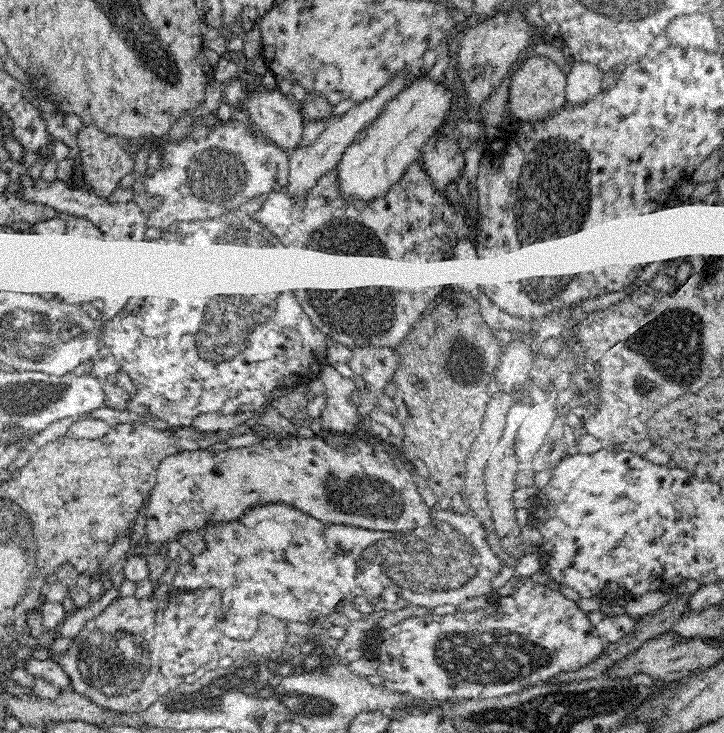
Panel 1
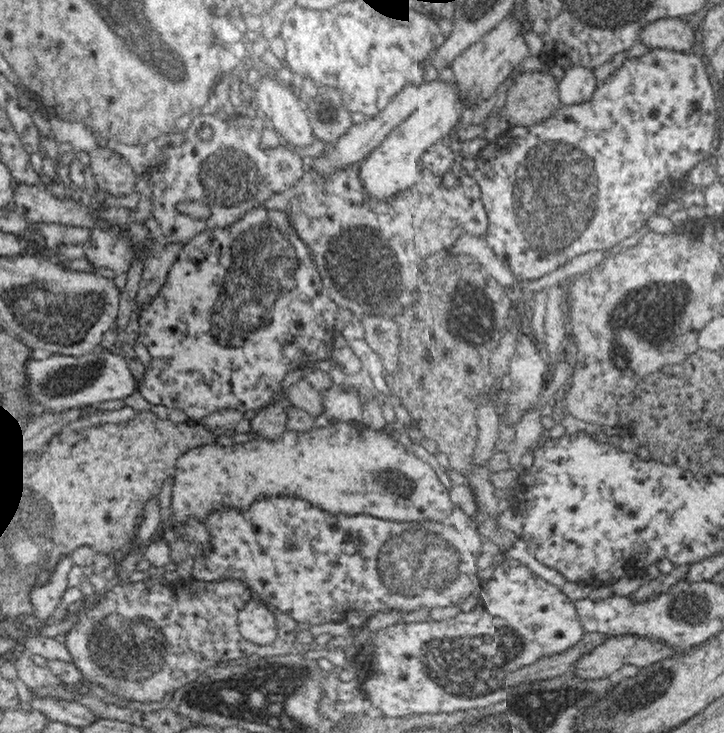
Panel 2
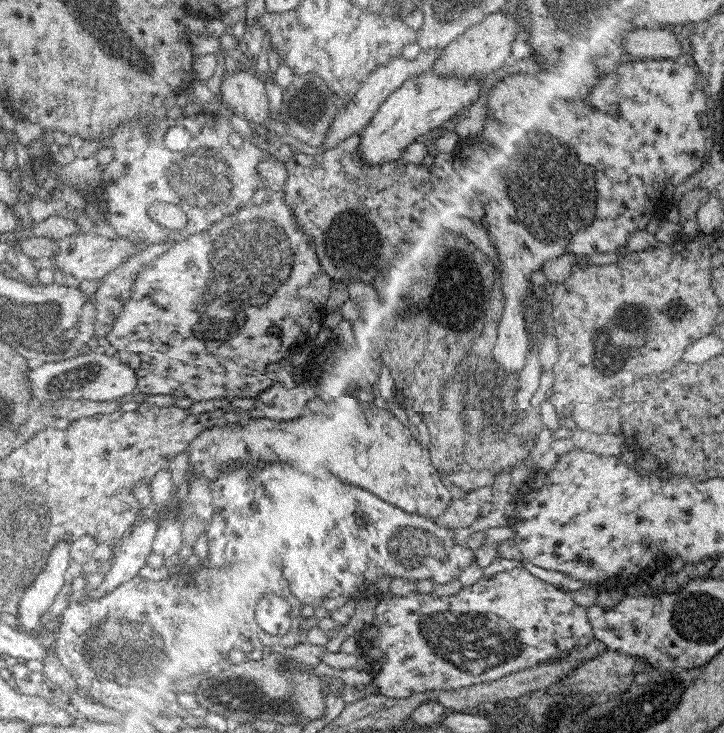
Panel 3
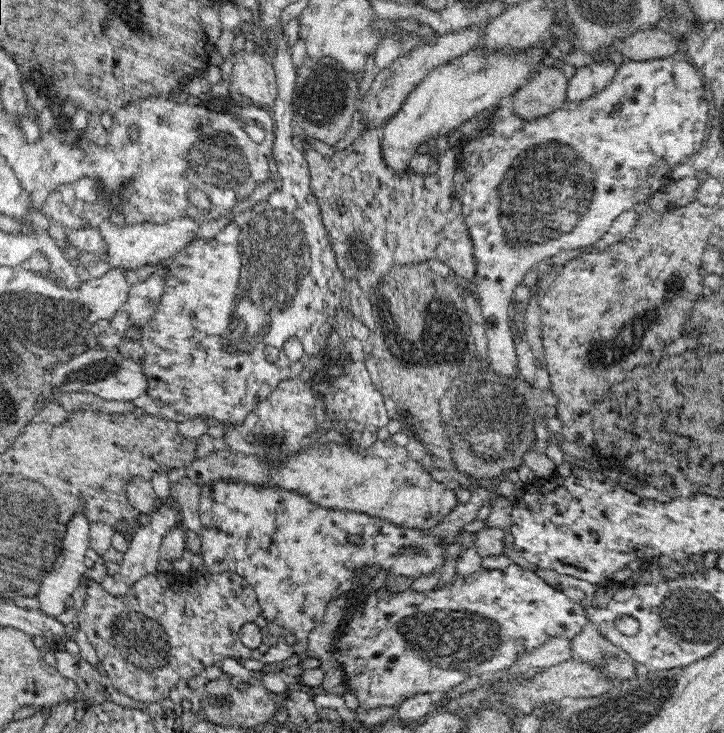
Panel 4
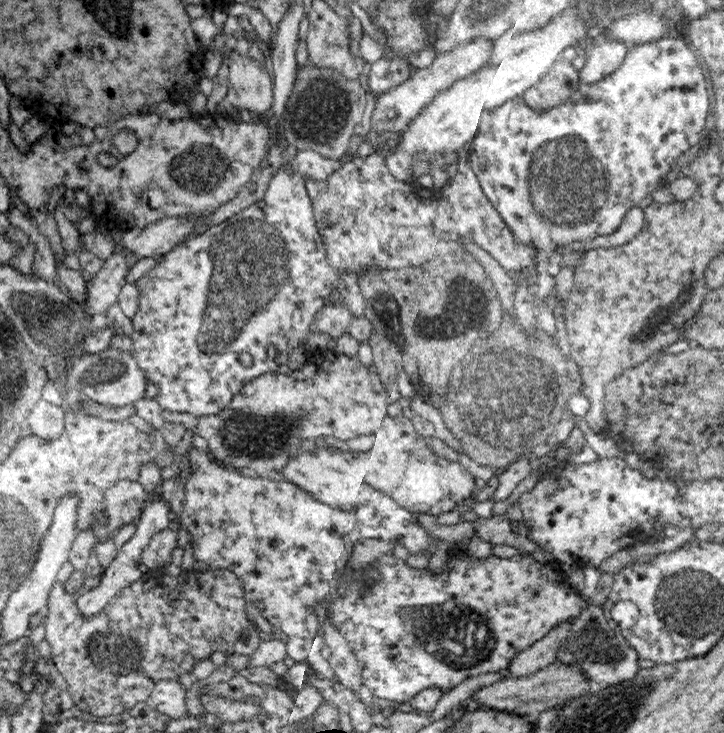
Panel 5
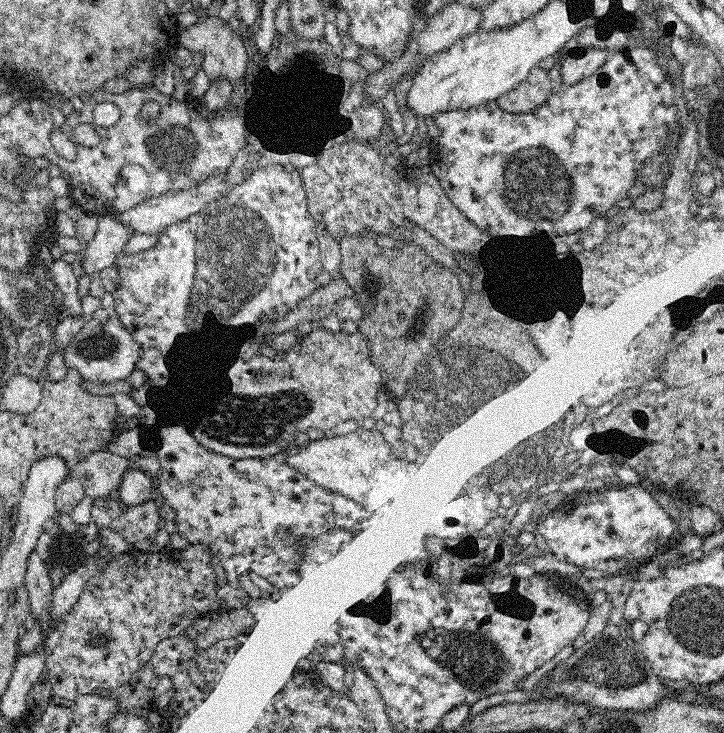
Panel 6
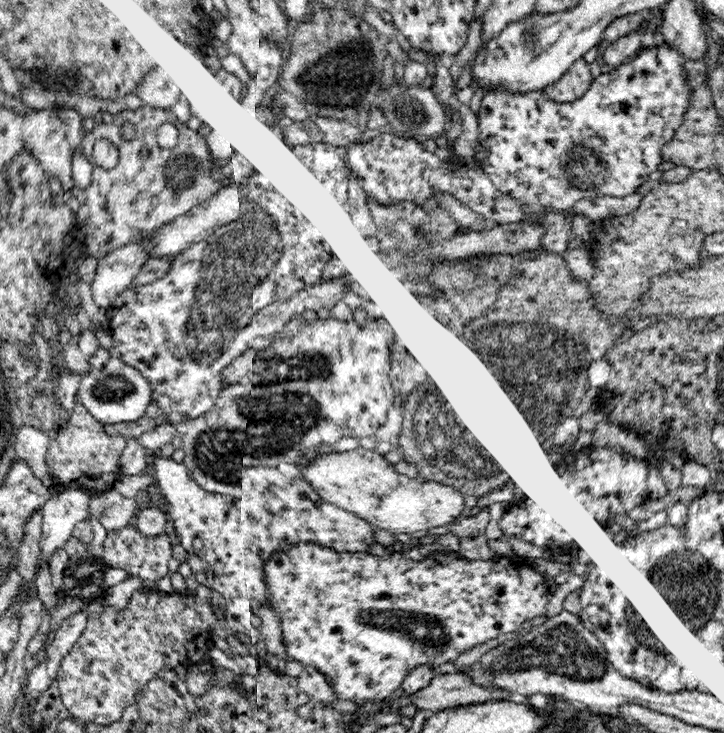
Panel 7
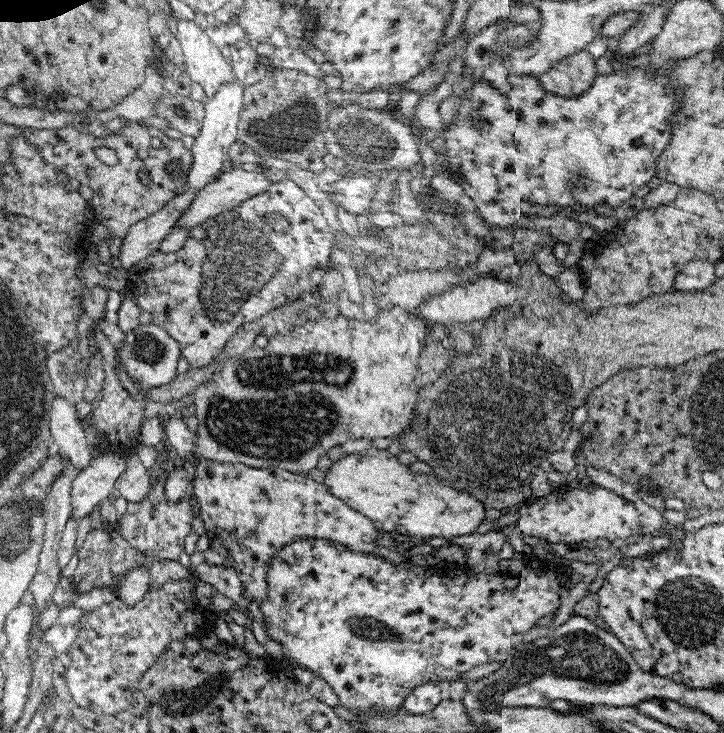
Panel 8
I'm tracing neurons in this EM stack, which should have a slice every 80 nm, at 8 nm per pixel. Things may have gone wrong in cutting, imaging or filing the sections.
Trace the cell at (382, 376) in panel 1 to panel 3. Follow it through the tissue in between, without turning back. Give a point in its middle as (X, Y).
(370, 305)

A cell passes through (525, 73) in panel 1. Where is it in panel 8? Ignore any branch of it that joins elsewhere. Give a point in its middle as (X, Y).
(570, 79)

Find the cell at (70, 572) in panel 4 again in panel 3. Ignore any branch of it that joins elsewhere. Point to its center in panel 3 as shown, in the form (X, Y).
(38, 599)

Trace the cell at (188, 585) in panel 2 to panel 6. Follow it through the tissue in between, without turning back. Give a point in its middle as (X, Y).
(141, 601)

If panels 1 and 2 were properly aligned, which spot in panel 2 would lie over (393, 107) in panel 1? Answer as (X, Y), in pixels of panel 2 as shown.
(399, 133)

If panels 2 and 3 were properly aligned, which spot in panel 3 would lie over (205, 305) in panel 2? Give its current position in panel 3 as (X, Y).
(187, 307)

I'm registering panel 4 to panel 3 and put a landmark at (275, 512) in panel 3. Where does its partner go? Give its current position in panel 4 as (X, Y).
(258, 538)

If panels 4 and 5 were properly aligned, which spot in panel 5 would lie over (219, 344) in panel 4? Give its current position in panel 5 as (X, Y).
(196, 346)

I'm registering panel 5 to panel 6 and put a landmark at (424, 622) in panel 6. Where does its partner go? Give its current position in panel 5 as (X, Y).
(401, 595)

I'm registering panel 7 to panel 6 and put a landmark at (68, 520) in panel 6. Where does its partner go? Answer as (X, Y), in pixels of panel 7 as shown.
(85, 553)

